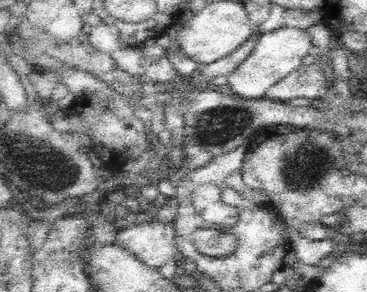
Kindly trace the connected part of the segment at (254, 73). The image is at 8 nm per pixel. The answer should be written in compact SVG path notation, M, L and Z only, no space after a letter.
M282 27L258 35L256 46L242 61L236 70L230 73L224 82L229 84L232 92L242 99L262 98L267 88L280 82L287 74L296 70L302 64L304 56L312 48L312 39L306 31L294 27Z

